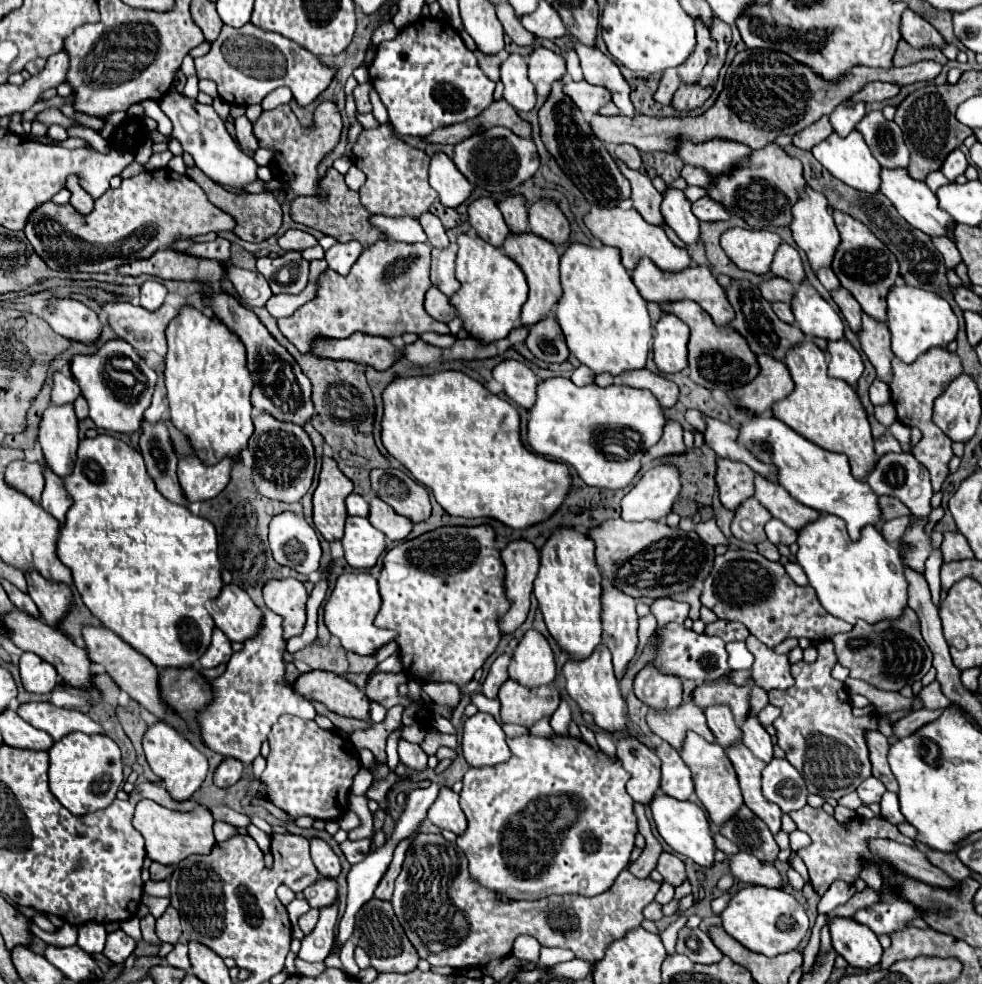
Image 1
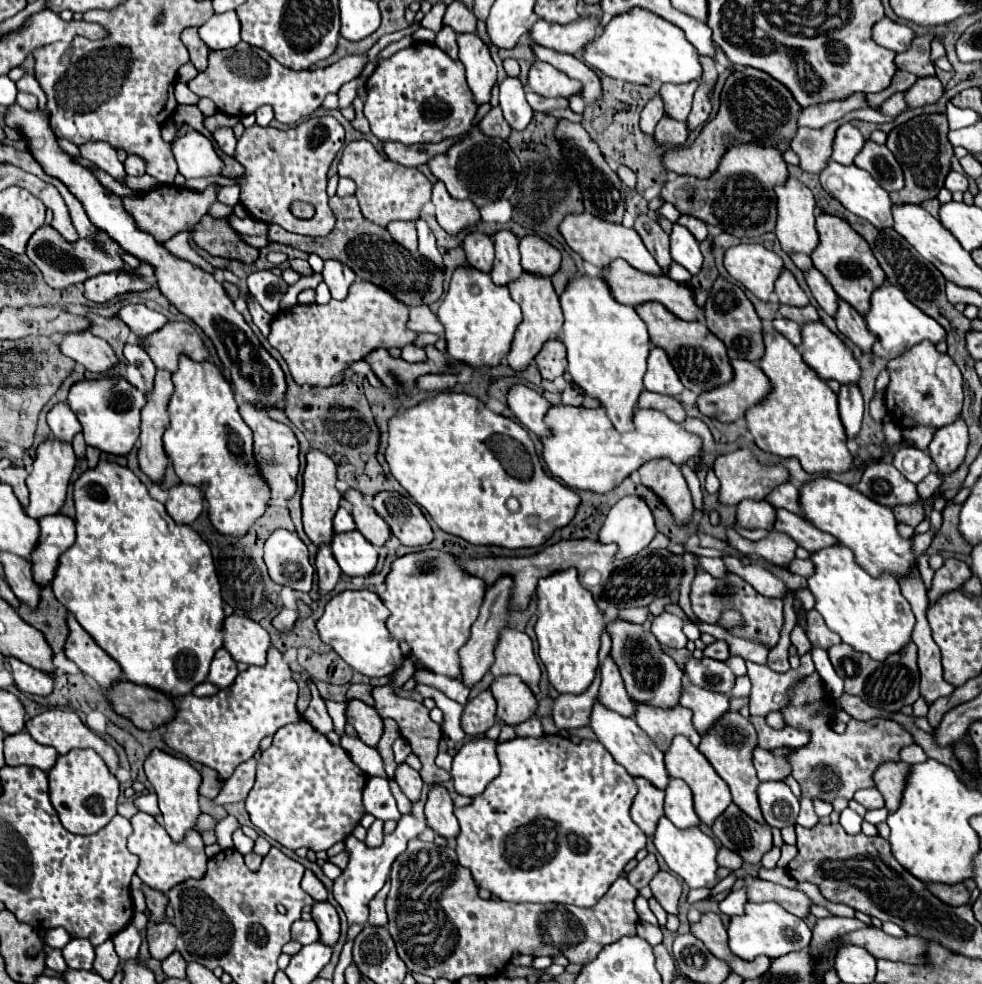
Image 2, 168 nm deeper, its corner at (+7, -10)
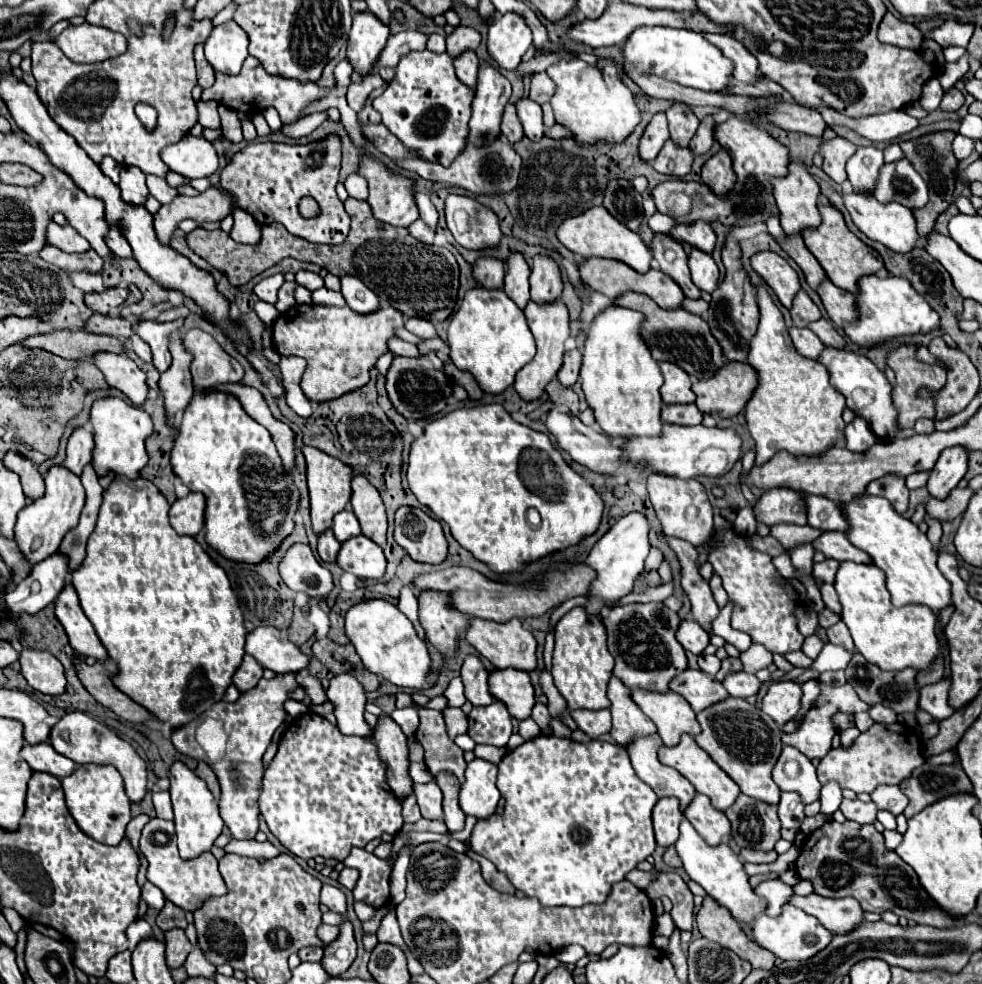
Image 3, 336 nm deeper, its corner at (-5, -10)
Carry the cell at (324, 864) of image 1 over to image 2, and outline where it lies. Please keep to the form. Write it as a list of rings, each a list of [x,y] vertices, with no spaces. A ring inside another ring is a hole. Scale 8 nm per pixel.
[[[311,869],[305,871],[303,881],[301,881],[301,887],[303,887],[315,901],[325,901],[325,899],[327,899],[327,889],[325,889],[325,885],[317,879],[317,875],[315,875]]]

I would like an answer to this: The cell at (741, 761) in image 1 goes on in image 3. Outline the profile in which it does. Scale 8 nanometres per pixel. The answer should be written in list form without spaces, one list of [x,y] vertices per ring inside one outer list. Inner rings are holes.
[[[727,697],[725,701],[699,711],[697,721],[701,725],[701,733],[695,737],[697,745],[705,749],[709,757],[739,785],[741,793],[753,799],[761,799],[769,805],[777,805],[781,791],[771,779],[771,771],[783,747],[781,727],[759,707],[735,697]]]

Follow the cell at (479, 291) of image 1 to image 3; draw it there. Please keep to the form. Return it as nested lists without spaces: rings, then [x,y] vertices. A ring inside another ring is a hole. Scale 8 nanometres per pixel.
[[[475,287],[471,291],[467,291],[464,296],[459,311],[453,315],[450,321],[449,329],[447,329],[447,345],[449,345],[449,357],[455,363],[455,367],[459,367],[461,371],[467,371],[475,377],[477,385],[491,395],[499,395],[503,393],[509,385],[513,385],[513,379],[517,375],[517,371],[527,365],[531,361],[531,357],[535,357],[535,339],[529,331],[525,313],[511,301],[507,299],[507,295],[501,289],[483,289],[483,287]]]

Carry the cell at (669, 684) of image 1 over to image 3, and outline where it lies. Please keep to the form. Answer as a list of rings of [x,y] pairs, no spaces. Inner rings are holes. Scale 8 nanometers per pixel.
[[[663,603],[615,605],[605,617],[601,617],[601,621],[607,631],[609,653],[615,659],[613,675],[629,689],[641,687],[647,691],[663,693],[669,689],[669,681],[687,669],[685,651],[675,639],[675,631],[679,629],[681,619]]]

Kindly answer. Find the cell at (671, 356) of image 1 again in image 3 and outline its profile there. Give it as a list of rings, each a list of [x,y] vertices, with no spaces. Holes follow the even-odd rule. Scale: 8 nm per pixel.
[[[661,363],[661,373],[663,373],[663,387],[661,387],[661,397],[663,403],[673,405],[673,403],[695,403],[695,393],[691,391],[691,379],[689,375],[679,369],[673,363]]]

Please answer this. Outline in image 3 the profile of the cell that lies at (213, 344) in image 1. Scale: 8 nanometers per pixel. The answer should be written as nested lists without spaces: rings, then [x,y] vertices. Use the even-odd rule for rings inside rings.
[[[195,391],[193,401],[183,411],[169,463],[183,485],[207,497],[205,541],[225,559],[249,565],[263,563],[279,549],[283,539],[293,533],[293,517],[299,509],[299,489],[293,485],[293,477],[289,477],[289,473],[283,469],[281,457],[277,455],[269,431],[257,421],[249,419],[233,395],[219,391],[203,395],[201,391]]]

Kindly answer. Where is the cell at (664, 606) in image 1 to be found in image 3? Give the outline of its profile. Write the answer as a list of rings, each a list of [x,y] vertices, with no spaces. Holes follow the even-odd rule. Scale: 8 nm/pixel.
[[[687,619],[687,621],[681,621],[677,629],[677,641],[693,655],[701,655],[703,649],[709,645],[709,633],[693,619]]]

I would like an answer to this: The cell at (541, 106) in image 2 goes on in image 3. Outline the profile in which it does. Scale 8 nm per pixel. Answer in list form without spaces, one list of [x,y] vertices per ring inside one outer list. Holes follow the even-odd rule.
[[[535,73],[533,79],[531,79],[531,93],[529,93],[529,97],[535,103],[543,105],[543,103],[547,103],[553,97],[553,93],[555,93],[555,83],[549,79],[549,75]]]

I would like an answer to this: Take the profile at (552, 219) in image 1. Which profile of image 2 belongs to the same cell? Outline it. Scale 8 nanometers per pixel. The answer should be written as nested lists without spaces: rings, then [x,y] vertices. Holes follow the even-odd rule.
[[[525,235],[519,243],[521,249],[521,265],[525,271],[533,271],[539,275],[553,275],[559,269],[561,253],[551,243],[537,235]]]

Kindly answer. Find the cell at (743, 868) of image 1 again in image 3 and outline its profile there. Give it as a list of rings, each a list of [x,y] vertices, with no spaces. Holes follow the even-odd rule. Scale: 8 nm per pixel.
[[[811,893],[807,897],[793,895],[791,905],[817,917],[821,921],[821,925],[835,935],[847,935],[847,933],[855,931],[855,927],[865,923],[859,901],[851,899],[851,897],[827,899],[827,897],[815,895],[815,893]]]

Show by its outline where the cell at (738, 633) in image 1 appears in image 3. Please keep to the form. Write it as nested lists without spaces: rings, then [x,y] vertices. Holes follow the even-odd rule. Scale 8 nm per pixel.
[[[727,657],[727,659],[723,661],[721,669],[719,669],[719,677],[723,679],[725,675],[729,675],[729,673],[735,673],[735,671],[743,671],[743,665],[741,665],[741,661],[739,661],[739,659],[733,659],[733,657]]]

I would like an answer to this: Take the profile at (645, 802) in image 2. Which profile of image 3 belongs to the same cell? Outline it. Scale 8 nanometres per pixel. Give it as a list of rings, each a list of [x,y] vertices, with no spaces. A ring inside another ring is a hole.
[[[663,797],[657,801],[653,809],[653,827],[655,839],[659,847],[669,847],[679,837],[679,823],[683,821],[683,813],[679,809],[679,801],[675,797]]]

